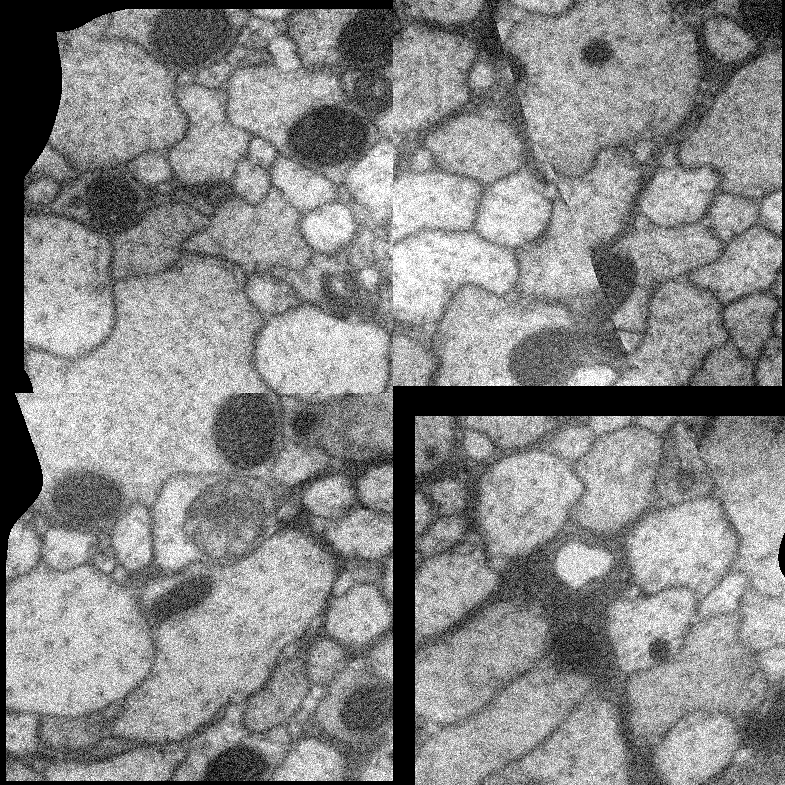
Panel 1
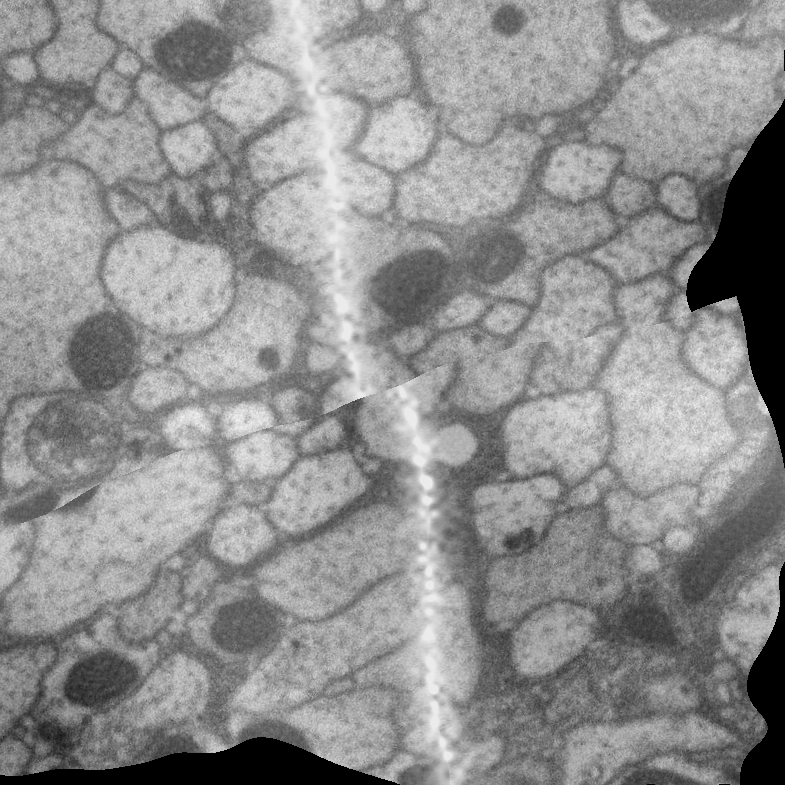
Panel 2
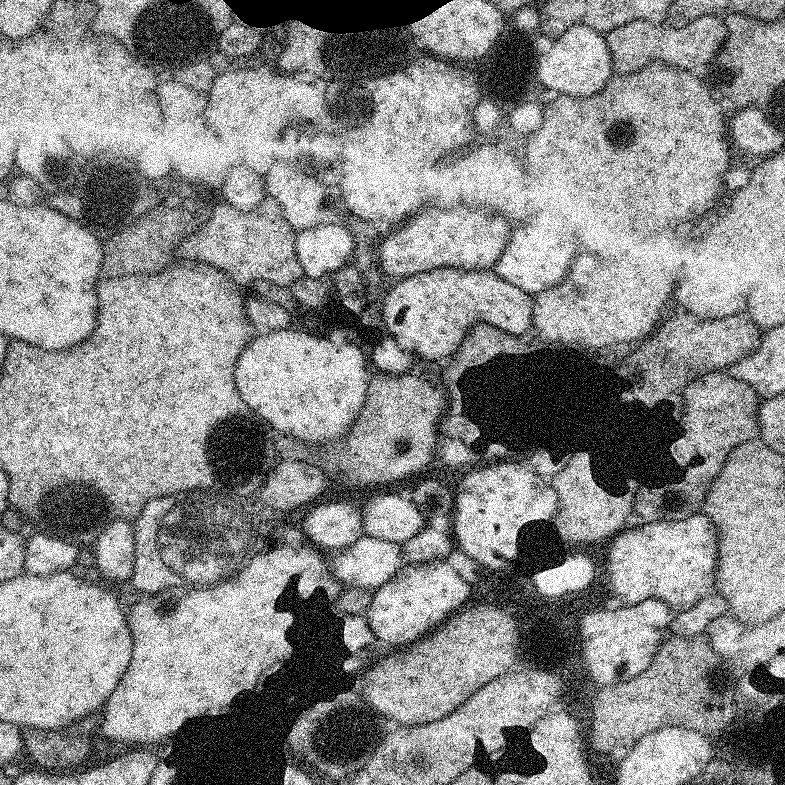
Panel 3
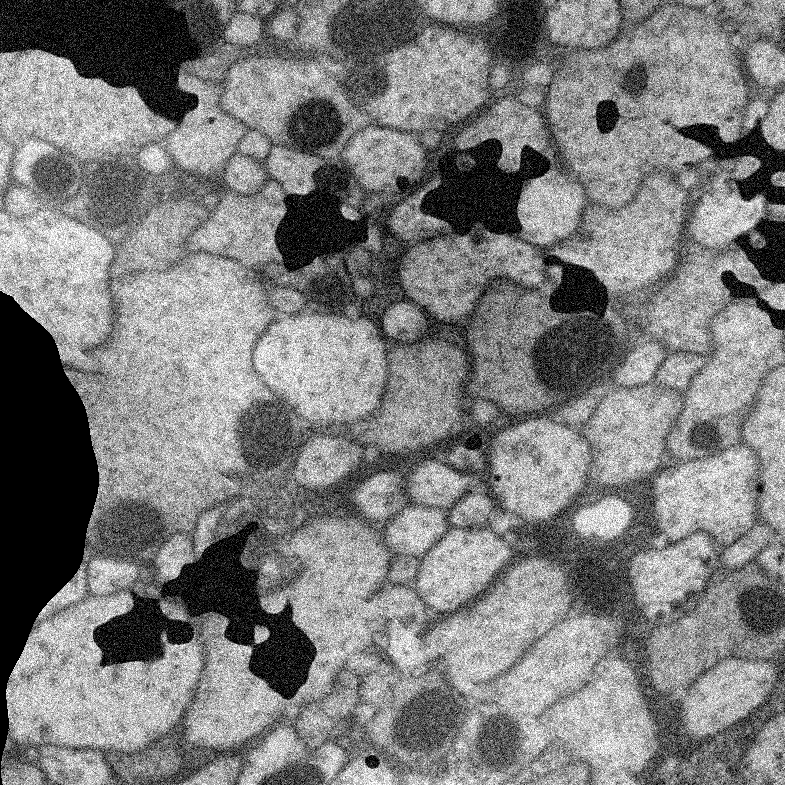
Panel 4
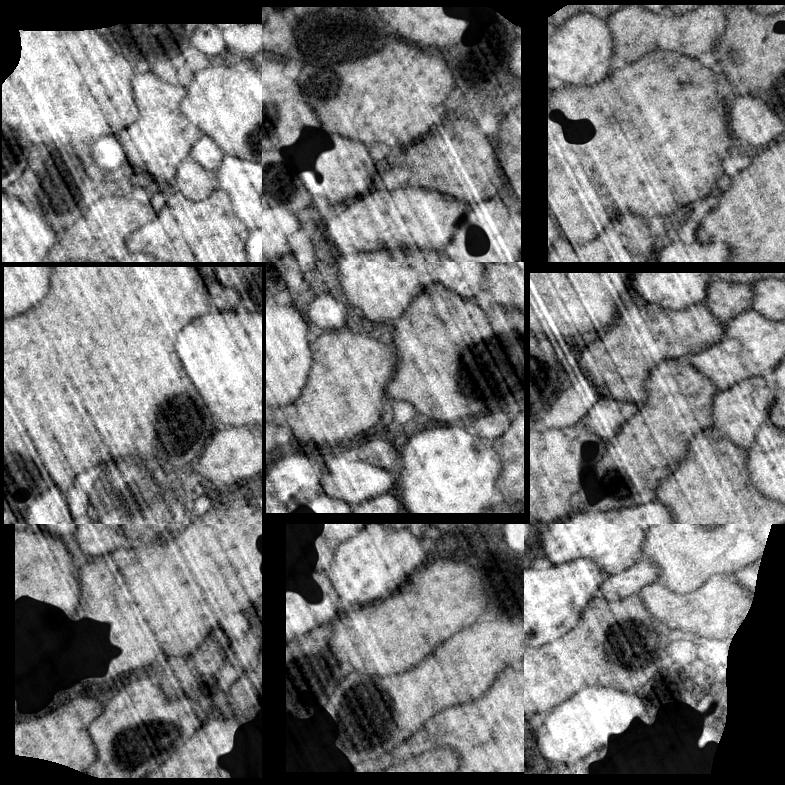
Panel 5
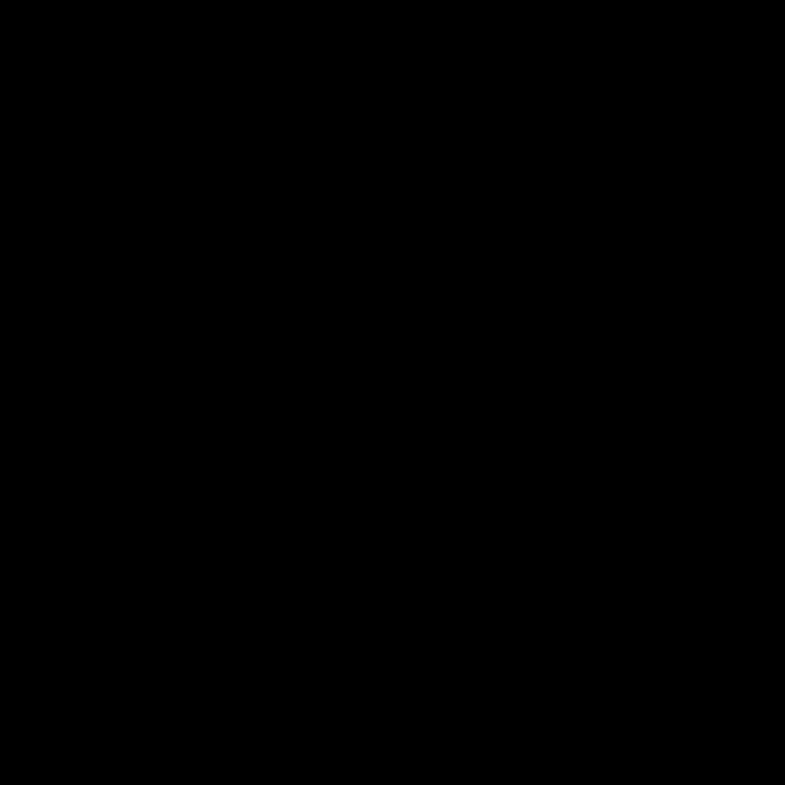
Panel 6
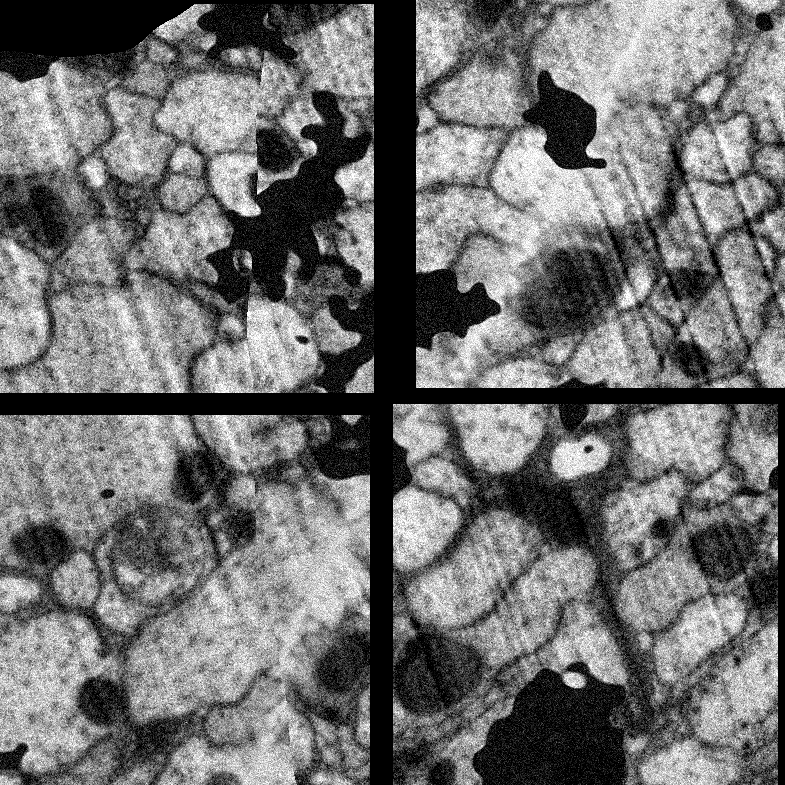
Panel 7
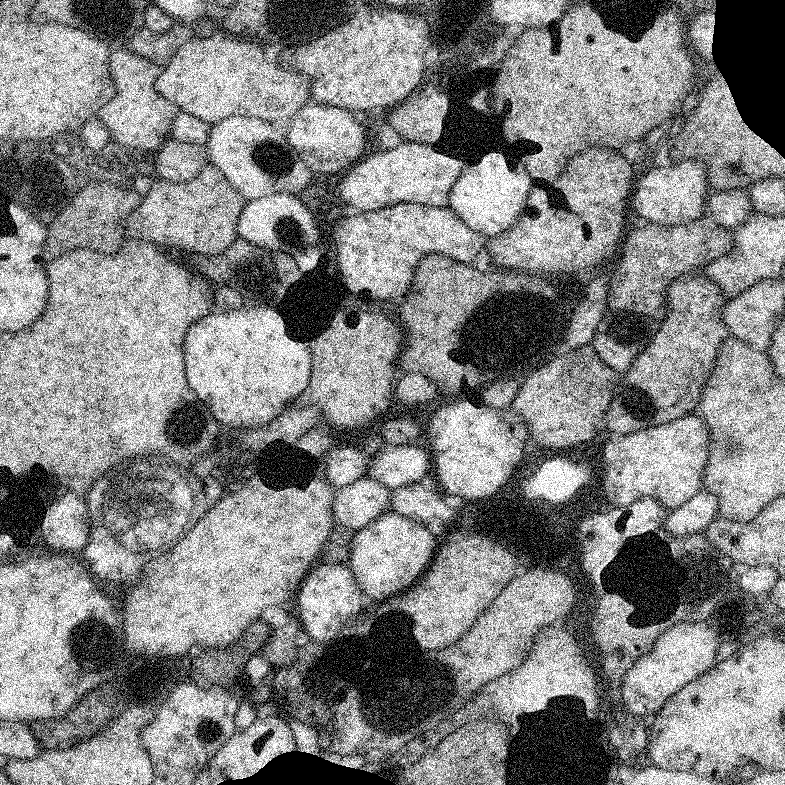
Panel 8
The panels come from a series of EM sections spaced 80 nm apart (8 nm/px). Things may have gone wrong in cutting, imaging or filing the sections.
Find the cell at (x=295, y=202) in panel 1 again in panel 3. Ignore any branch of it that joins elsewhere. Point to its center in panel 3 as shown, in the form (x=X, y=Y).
(x=304, y=204)

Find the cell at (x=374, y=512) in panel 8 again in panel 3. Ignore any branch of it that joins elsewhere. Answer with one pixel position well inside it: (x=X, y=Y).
(x=368, y=563)

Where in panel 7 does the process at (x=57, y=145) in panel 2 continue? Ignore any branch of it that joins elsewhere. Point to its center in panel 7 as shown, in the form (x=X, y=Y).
(x=202, y=245)

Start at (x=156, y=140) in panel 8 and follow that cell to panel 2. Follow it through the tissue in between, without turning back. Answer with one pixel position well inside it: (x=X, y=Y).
(x=79, y=51)

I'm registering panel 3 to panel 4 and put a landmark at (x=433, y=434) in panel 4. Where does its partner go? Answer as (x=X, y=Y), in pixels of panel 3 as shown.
(x=409, y=470)

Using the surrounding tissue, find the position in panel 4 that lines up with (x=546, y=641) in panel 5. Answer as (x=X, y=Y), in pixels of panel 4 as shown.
(x=682, y=616)

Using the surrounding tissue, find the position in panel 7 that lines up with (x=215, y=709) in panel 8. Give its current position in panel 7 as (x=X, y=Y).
(x=235, y=763)

